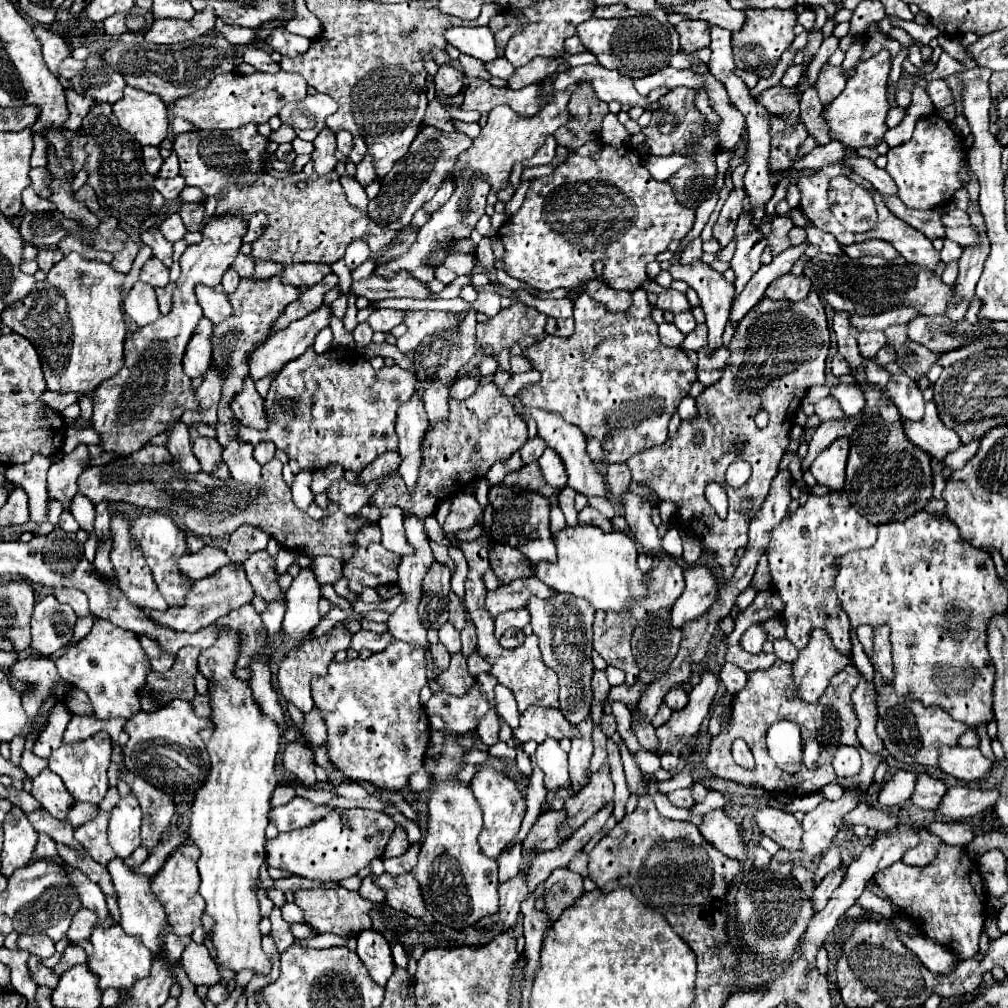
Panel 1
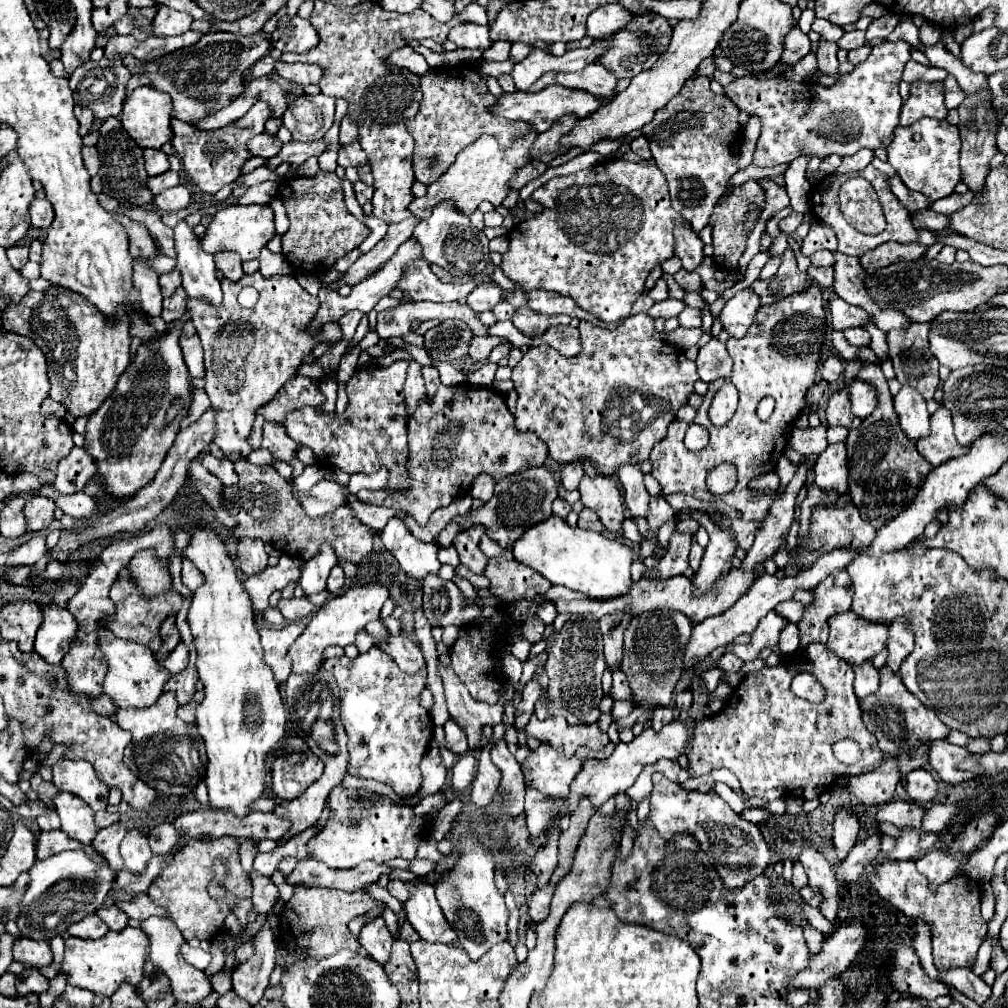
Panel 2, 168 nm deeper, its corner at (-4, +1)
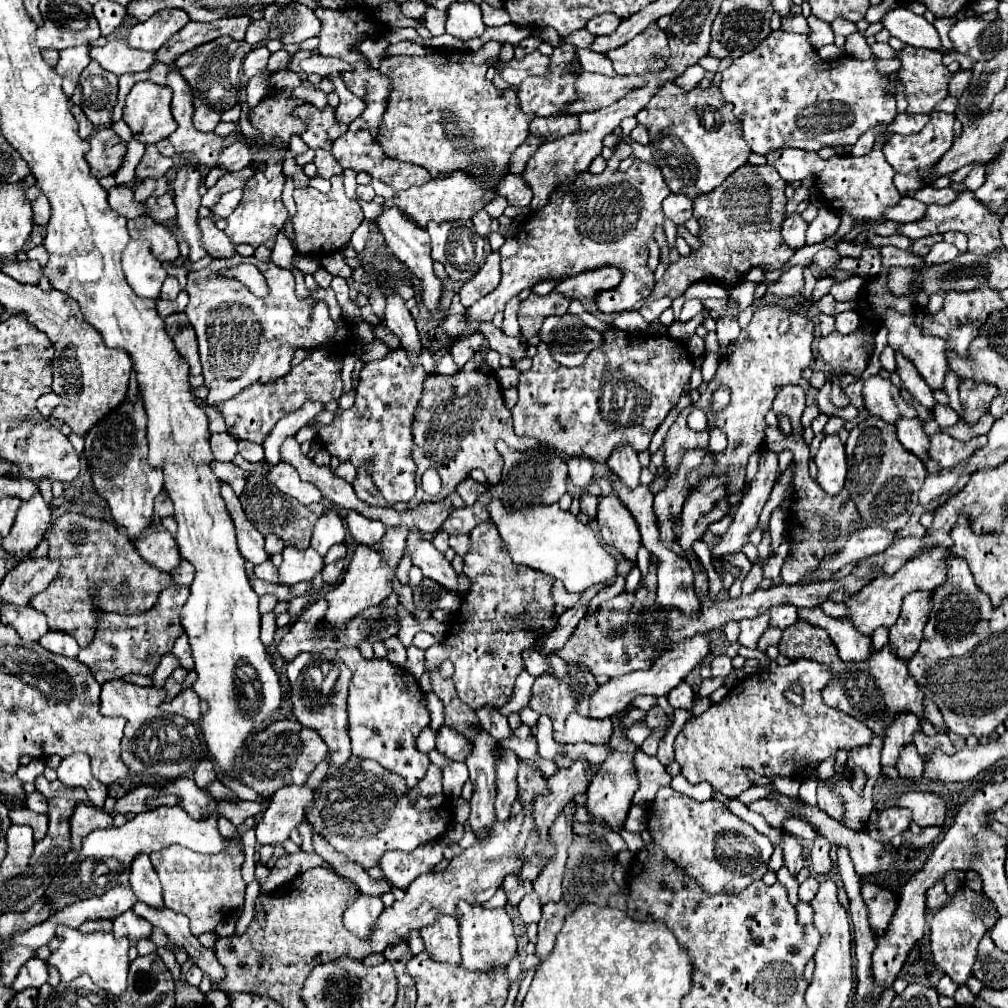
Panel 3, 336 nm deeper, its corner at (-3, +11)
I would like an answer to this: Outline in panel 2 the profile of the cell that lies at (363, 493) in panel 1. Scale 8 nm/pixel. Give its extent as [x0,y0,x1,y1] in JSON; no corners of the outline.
[293,479,347,517]

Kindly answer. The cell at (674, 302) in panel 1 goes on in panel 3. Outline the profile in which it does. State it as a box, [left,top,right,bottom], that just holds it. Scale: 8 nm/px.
[638,297,672,323]

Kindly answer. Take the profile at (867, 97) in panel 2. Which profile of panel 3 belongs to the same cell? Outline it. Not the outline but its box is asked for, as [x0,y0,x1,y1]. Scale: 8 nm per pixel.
[720,29,896,155]

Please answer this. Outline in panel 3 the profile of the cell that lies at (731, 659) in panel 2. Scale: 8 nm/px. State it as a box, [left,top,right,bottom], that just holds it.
[710,655,732,677]

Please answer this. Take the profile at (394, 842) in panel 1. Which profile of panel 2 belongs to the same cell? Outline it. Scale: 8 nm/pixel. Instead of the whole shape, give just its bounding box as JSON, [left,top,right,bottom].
[413,793,447,815]

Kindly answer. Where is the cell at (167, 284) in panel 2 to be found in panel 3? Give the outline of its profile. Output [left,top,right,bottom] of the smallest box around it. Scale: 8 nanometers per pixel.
[158,277,180,301]

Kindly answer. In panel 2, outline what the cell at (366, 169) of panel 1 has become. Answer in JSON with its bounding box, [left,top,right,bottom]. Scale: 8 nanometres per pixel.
[353,181,375,205]

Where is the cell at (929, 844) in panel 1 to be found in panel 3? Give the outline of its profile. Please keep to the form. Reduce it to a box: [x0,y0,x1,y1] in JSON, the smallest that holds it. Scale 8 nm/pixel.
[926,881,946,913]

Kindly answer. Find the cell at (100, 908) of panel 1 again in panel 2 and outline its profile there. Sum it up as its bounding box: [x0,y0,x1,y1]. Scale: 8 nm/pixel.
[95,909,129,931]

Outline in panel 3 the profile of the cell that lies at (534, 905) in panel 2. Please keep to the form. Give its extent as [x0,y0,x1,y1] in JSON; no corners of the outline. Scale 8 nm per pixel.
[518,893,540,925]

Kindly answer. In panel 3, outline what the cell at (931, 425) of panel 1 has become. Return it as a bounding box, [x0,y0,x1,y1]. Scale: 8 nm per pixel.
[930,431,986,469]

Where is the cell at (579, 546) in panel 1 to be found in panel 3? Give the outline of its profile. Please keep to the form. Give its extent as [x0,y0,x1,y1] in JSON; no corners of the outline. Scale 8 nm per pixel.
[486,499,616,593]

